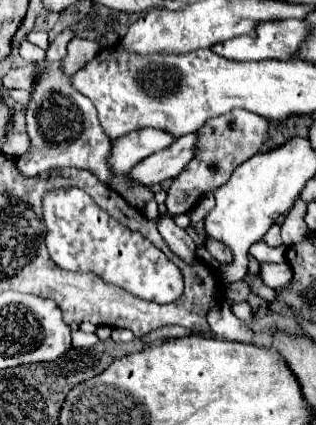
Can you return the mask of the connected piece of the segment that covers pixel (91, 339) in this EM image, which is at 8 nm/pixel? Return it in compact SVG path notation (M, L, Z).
M83 331L73 333L73 347L91 347L97 341L99 341L99 337L93 333L83 333Z

